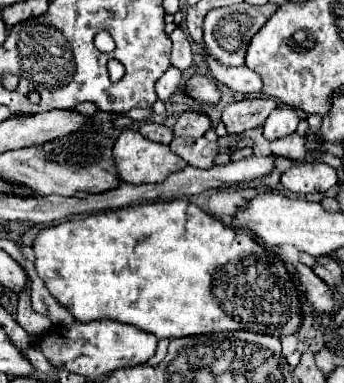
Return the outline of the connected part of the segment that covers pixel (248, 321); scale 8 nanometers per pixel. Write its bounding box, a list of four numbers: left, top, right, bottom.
[34,199,302,339]

